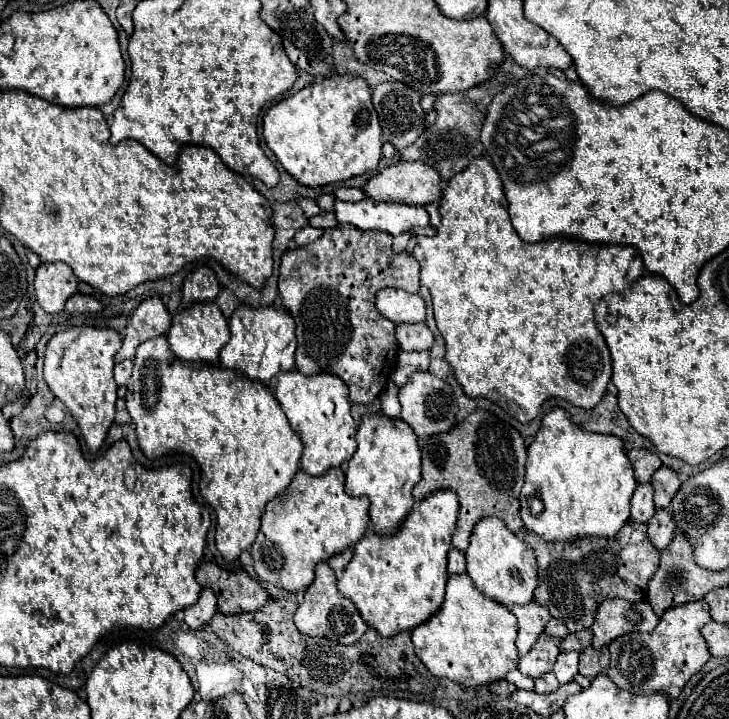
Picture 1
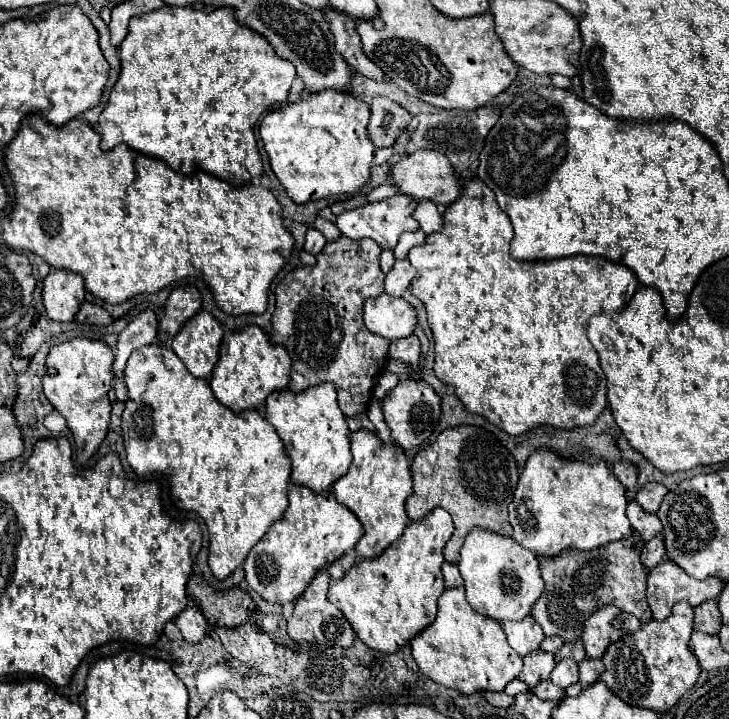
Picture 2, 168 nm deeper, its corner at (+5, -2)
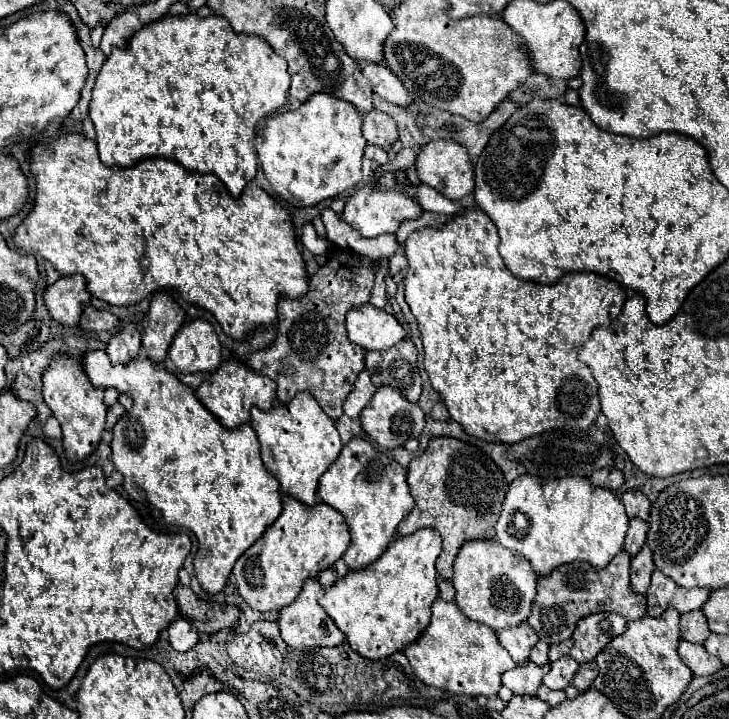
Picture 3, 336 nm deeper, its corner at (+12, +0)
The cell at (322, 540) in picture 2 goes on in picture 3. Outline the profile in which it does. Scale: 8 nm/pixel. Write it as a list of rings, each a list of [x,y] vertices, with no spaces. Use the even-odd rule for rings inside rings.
[[[282,495],[282,515],[234,565],[232,573],[238,583],[238,593],[256,611],[278,611],[298,597],[308,577],[332,567],[348,545],[350,533],[336,509],[324,503],[306,507],[304,503]]]

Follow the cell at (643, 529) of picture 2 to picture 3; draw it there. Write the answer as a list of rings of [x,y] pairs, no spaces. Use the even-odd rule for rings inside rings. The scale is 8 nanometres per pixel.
[[[640,519],[630,521],[630,529],[628,529],[626,539],[624,539],[624,551],[630,557],[634,557],[642,549],[642,545],[646,541],[646,533],[648,533],[648,523],[646,521],[640,521]]]

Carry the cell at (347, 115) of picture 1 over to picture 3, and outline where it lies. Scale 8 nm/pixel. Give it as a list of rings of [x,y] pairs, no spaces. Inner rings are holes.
[[[316,93],[306,103],[302,103],[296,111],[284,111],[274,117],[266,117],[264,127],[256,129],[256,153],[262,165],[262,171],[274,191],[296,207],[312,207],[324,199],[336,197],[342,191],[356,187],[362,179],[362,153],[366,147],[366,139],[360,131],[362,115],[346,101],[338,97]]]

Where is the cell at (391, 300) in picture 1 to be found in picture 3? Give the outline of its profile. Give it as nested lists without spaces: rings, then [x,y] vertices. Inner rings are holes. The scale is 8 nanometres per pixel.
[[[370,303],[348,311],[346,331],[348,339],[366,351],[390,349],[406,337],[406,331],[392,315]]]

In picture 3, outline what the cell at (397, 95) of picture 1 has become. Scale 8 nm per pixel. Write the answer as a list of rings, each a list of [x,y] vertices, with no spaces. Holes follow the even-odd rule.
[[[374,109],[362,117],[362,133],[370,145],[378,145],[384,151],[390,151],[398,139],[396,123],[386,113]]]

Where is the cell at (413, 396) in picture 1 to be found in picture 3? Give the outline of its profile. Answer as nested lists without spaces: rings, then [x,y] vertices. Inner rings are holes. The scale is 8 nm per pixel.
[[[384,387],[374,393],[370,403],[362,409],[360,421],[362,421],[362,429],[366,431],[366,435],[382,449],[398,449],[408,439],[420,437],[420,433],[424,429],[422,409],[416,403],[404,401],[404,397],[400,397],[400,393],[396,393],[396,389],[392,389],[392,387]]]

